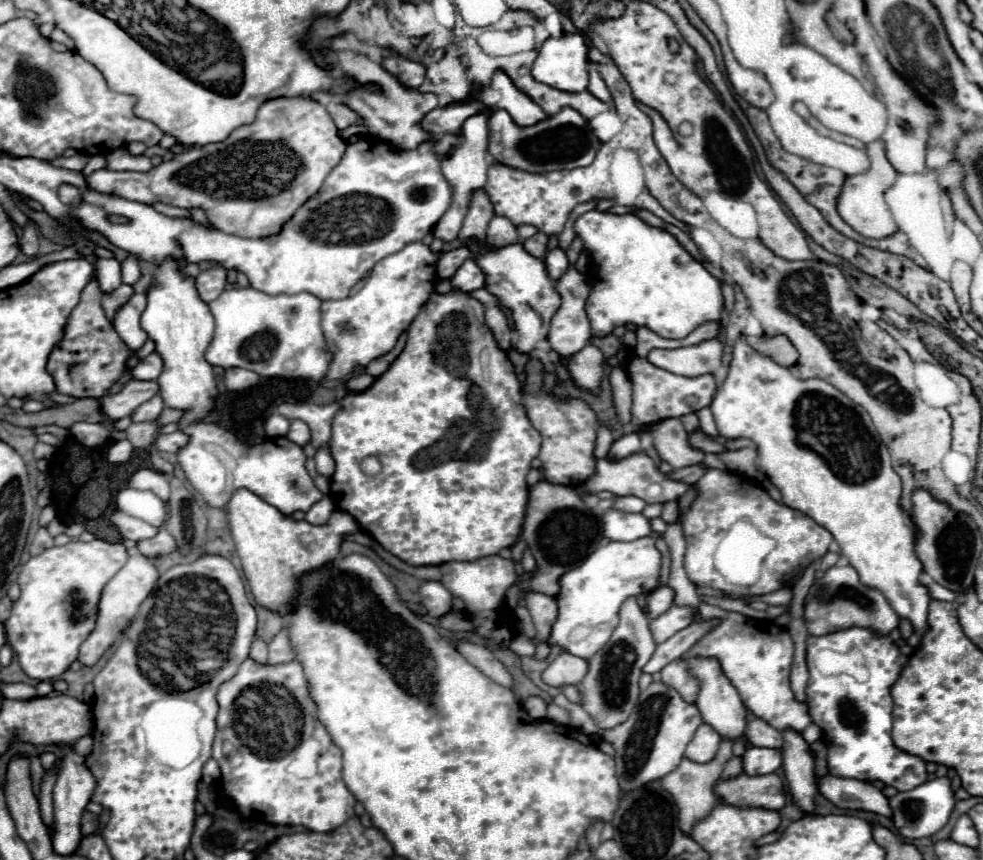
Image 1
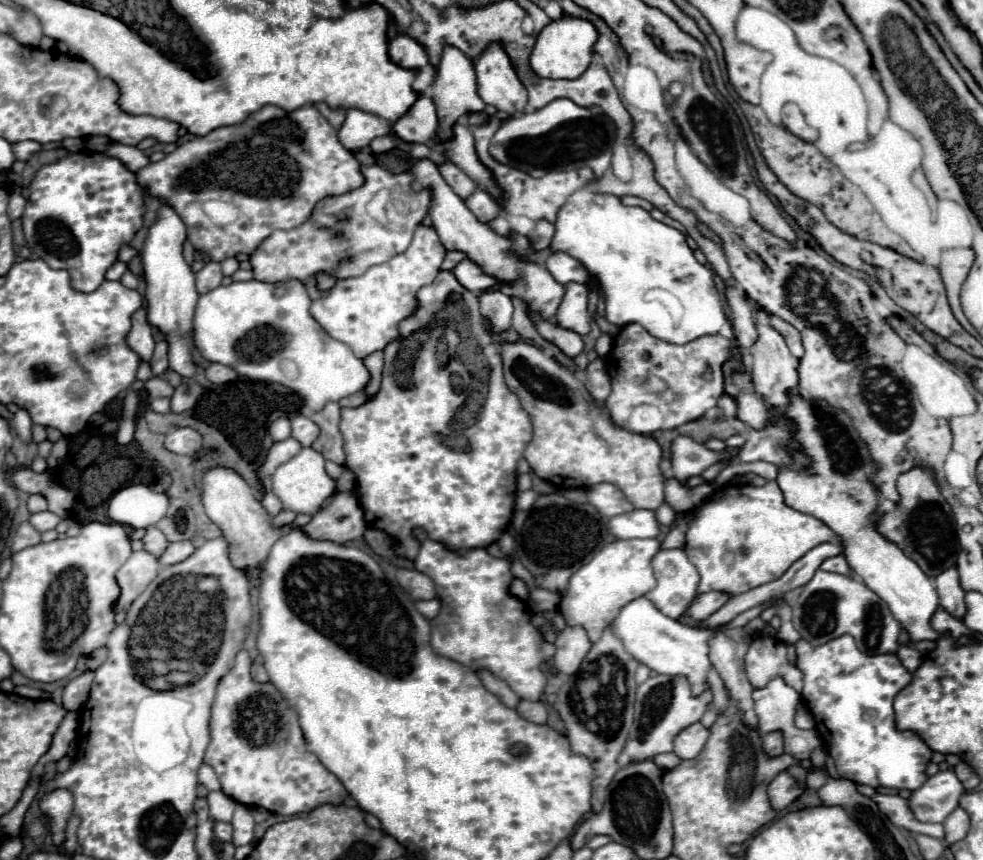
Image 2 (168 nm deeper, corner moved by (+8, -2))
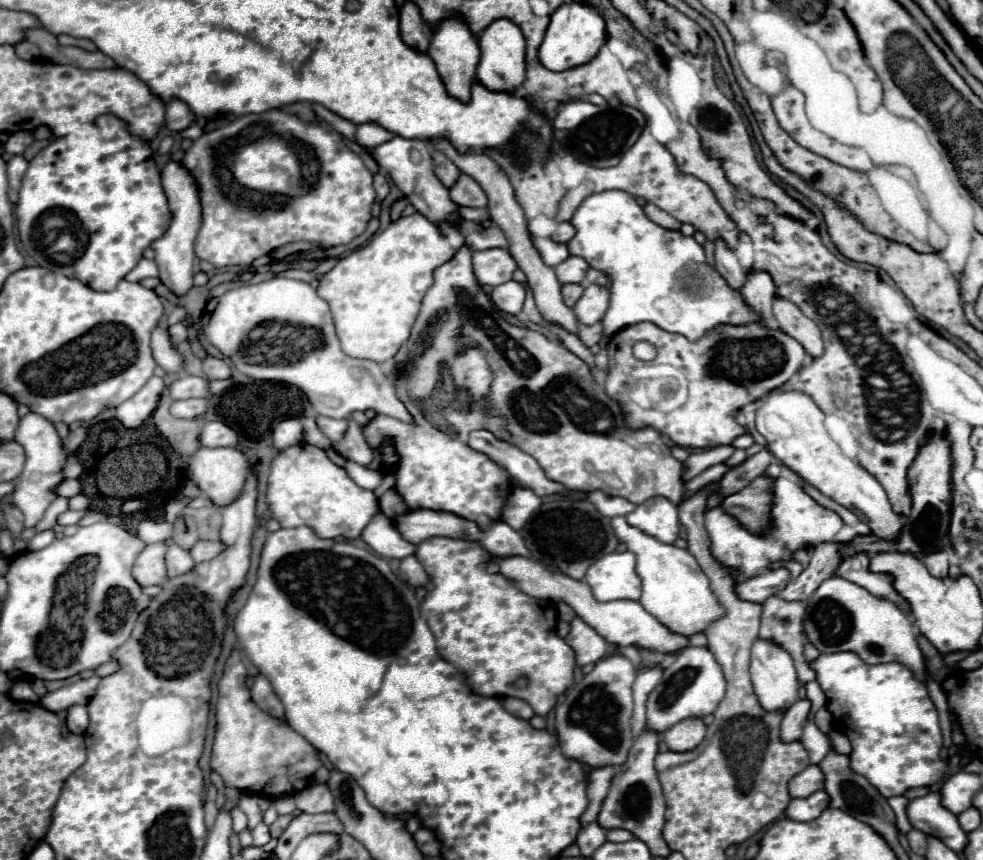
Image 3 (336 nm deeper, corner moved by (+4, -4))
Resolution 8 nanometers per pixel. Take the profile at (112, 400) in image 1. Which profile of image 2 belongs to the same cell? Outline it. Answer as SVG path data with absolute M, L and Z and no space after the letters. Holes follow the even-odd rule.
M159 376L147 380L145 388L147 388L147 392L149 392L151 398L159 398L159 396L167 396L167 398L171 398L173 392L175 392L175 388L173 388L167 380L163 380L163 378L159 378Z

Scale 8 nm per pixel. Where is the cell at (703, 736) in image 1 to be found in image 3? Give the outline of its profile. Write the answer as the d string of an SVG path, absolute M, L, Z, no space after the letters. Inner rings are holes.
M687 718L687 722L679 722L679 726L673 726L667 730L667 734L661 734L661 740L667 742L669 750L673 752L691 752L703 742L705 732L707 728L703 720Z

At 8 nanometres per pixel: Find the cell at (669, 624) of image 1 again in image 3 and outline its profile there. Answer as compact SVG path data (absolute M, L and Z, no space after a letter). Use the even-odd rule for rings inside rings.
M777 568L777 570L769 570L763 576L755 576L737 584L735 592L741 600L763 604L769 596L779 594L785 588L787 580L789 580L789 572L785 568Z

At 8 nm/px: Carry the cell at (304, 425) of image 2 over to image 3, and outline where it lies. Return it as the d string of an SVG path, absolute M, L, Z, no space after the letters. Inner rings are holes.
M315 416L315 422L319 426L319 430L331 440L331 442L337 442L345 428L347 428L347 420L335 420L335 418L327 418L327 416Z

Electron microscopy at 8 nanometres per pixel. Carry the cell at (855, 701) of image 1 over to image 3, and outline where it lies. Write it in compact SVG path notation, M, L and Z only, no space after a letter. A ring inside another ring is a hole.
M855 652L821 654L809 664L827 696L827 710L847 726L843 734L851 742L851 770L863 774L885 798L899 796L909 788L933 786L945 776L947 764L939 758L941 728L937 710L925 684L911 670L899 662L871 666Z

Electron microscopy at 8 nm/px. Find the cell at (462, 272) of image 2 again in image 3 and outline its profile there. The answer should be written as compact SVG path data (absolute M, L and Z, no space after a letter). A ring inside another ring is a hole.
M483 250L473 252L473 270L481 286L499 286L509 282L517 264L511 258L509 250Z

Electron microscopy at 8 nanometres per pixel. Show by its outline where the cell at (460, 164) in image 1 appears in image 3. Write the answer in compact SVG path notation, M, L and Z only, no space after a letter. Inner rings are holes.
M459 18L443 20L431 36L431 46L427 54L435 62L437 72L447 88L447 94L461 102L471 102L471 88L477 82L475 78L477 78L477 64L479 64L479 44L477 38L467 28L467 24L461 22Z

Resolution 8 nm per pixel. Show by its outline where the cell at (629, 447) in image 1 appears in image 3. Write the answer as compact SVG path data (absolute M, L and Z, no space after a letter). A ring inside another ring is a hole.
M639 322L615 334L609 340L607 352L609 352L609 374L605 378L605 392L619 402L627 426L631 430L655 426L661 434L669 436L681 448L711 448L731 444L737 436L745 434L745 428L735 424L733 420L735 412L741 406L755 402L761 396L769 394L771 390L783 386L799 370L799 364L805 358L805 350L799 342L795 342L781 330L771 330L757 322L745 326L727 326L727 324L717 326L715 330L709 330L699 342L689 342L681 334L659 330L651 322ZM639 340L647 340L657 348L655 360L641 362L631 354L633 344ZM709 368L731 368L731 378L727 378L725 374L711 374Z

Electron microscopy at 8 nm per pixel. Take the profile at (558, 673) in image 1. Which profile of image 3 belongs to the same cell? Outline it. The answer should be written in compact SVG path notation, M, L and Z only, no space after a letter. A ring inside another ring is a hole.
M579 616L573 618L571 630L565 636L565 642L575 650L577 666L593 664L593 662L601 660L605 656L605 652L609 650L607 642L603 642L603 638L599 638L595 634L595 630L591 630L591 626L587 626Z

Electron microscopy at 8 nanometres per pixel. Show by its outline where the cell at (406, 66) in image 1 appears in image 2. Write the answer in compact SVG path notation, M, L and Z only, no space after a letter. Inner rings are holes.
M397 34L391 44L389 44L389 54L391 54L391 60L403 68L415 68L415 70L421 70L429 64L429 58L427 58L427 50L417 42L413 40L411 36L407 34Z

